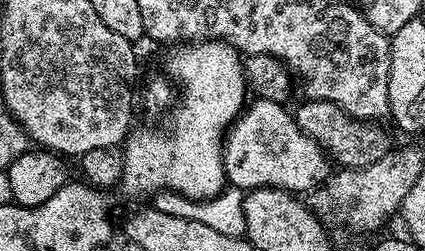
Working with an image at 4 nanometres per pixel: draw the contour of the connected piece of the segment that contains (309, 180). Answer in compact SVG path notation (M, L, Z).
M253 98L228 128L224 137L224 177L231 186L245 193L258 187L281 187L291 193L304 193L300 191L311 192L328 178L328 152L298 129L296 116L288 109L283 103Z

